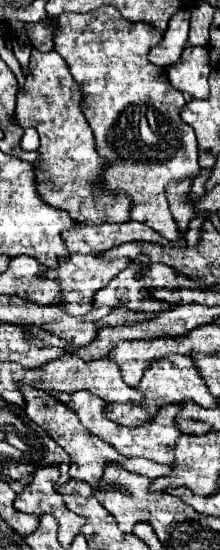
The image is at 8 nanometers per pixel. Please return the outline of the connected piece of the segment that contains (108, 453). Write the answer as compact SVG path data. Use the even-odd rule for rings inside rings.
M24 385L22 393L24 393L24 399L26 399L26 415L34 423L38 423L70 455L70 459L72 459L70 461L70 477L72 479L86 481L92 487L100 487L100 481L102 481L102 475L104 475L104 469L106 469L108 463L116 463L116 465L120 465L122 469L126 469L130 473L146 475L150 479L158 479L162 475L164 477L170 475L170 471L172 471L170 465L160 465L160 463L154 463L154 461L148 461L148 459L140 459L140 457L124 457L118 451L114 451L114 447L110 447L108 443L104 443L98 437L90 435L90 431L86 431L86 427L80 423L78 415L74 411L70 411L58 399L48 395L46 391L38 391L34 387Z

